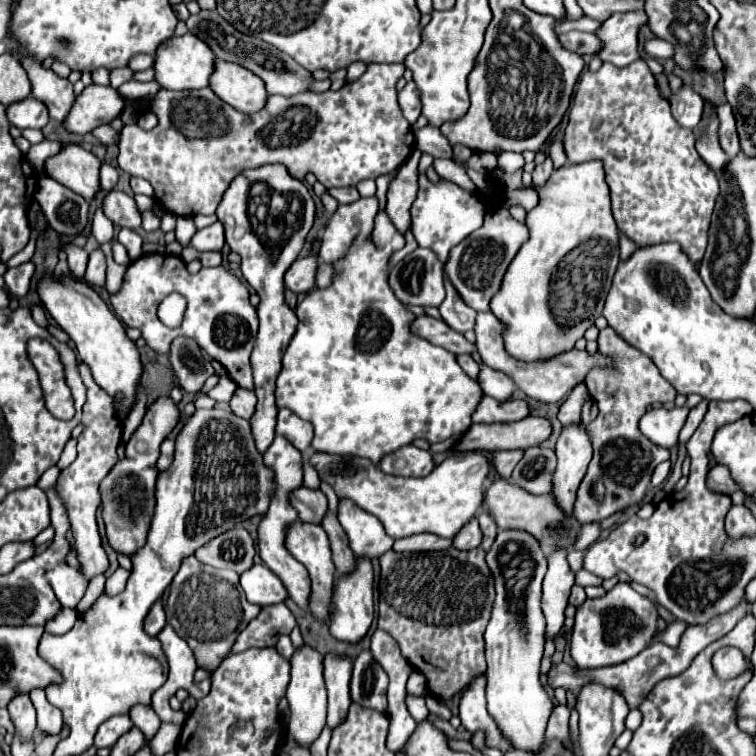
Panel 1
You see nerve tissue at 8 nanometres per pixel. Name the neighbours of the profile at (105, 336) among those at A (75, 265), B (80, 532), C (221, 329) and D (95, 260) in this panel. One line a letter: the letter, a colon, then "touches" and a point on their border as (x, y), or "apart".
A: touches (75, 278)
B: touches (101, 388)
C: touches (118, 317)
D: touches (89, 284)

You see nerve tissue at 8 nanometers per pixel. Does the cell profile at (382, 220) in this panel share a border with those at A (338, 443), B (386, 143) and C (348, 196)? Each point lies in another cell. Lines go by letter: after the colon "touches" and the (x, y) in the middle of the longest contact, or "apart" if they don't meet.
A: touches (380, 246)
B: apart
C: apart

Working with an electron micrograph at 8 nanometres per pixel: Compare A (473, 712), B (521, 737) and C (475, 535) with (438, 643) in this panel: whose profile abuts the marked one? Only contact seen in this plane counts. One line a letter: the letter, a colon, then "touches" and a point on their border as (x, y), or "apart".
A: touches (470, 680)
B: touches (490, 610)
C: touches (465, 550)

